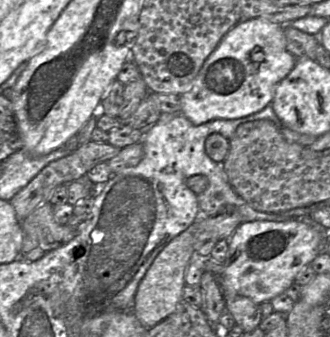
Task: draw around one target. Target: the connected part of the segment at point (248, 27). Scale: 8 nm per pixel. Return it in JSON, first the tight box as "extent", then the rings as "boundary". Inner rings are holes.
{"extent":[178,18,296,125],"boundary":[[[266,18],[240,21],[205,60],[190,90],[178,95],[180,113],[200,125],[259,112],[272,103],[275,87],[292,71],[296,60],[287,48],[284,25]]]}

